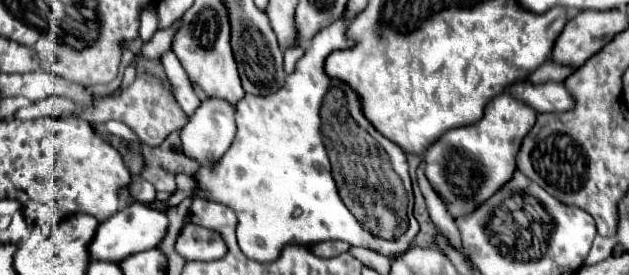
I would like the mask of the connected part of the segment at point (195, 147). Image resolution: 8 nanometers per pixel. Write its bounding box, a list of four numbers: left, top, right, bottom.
[180,99,236,167]

